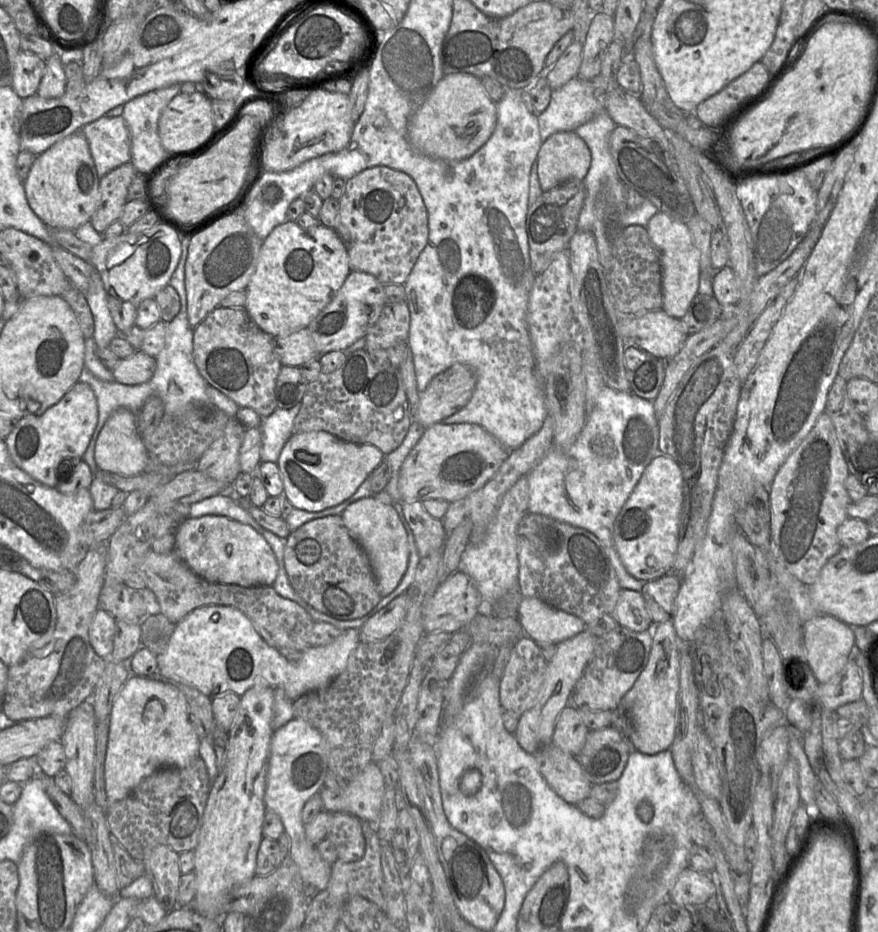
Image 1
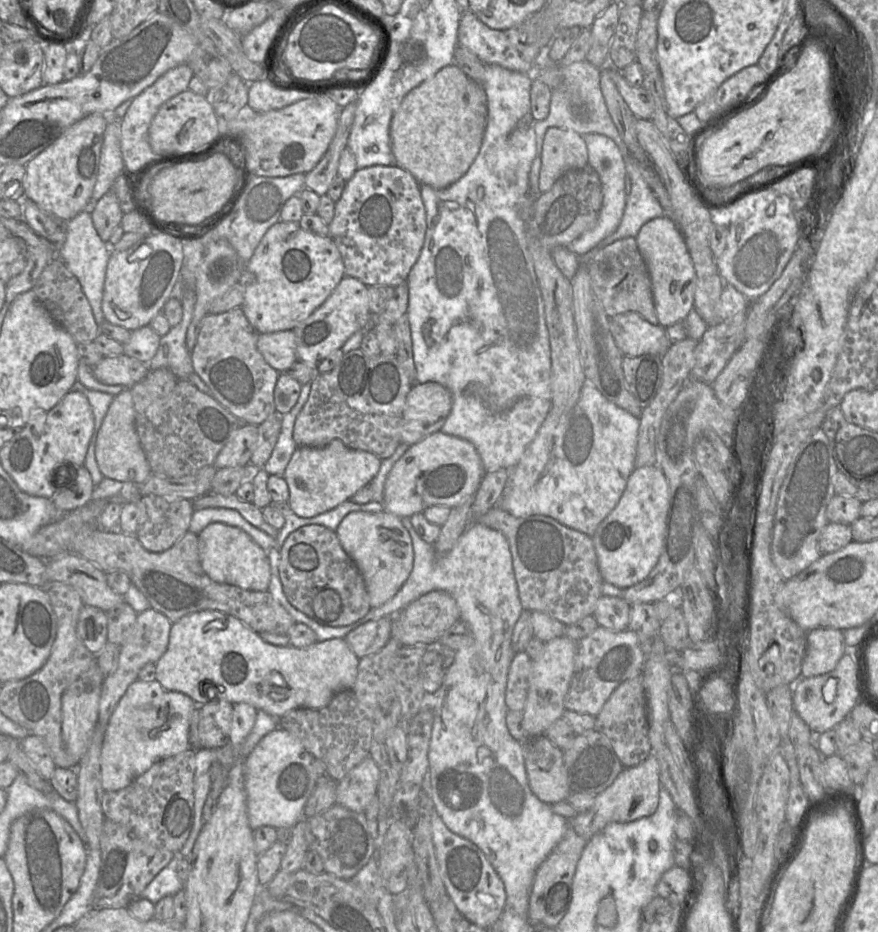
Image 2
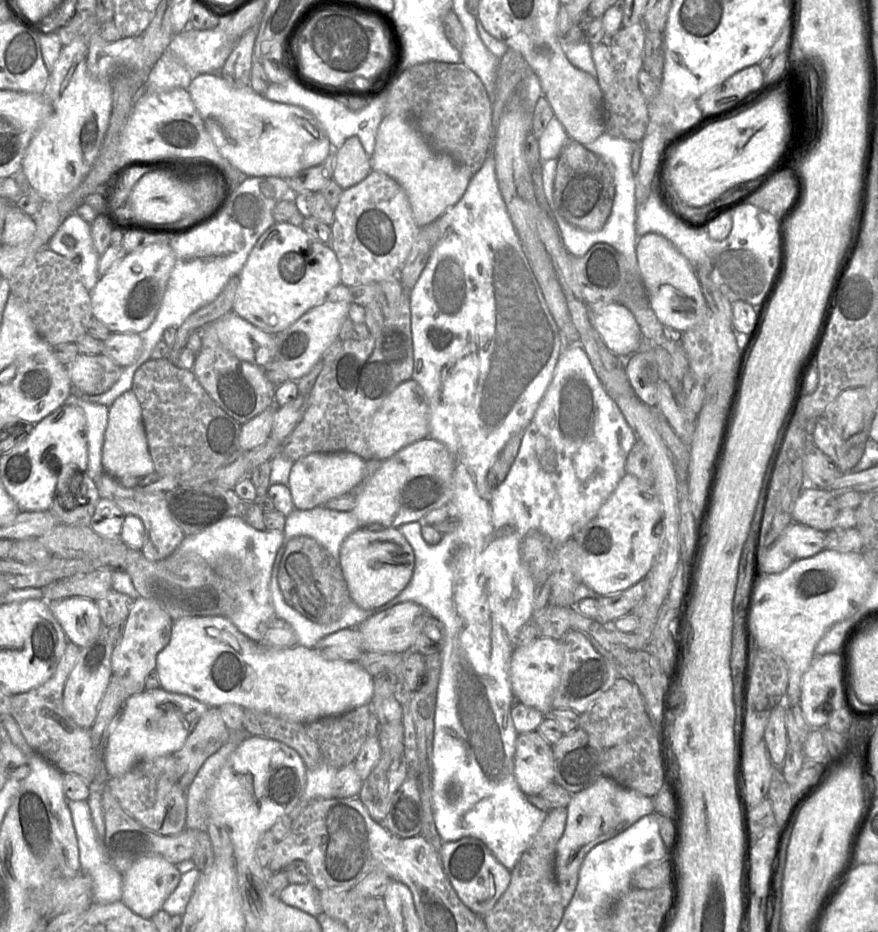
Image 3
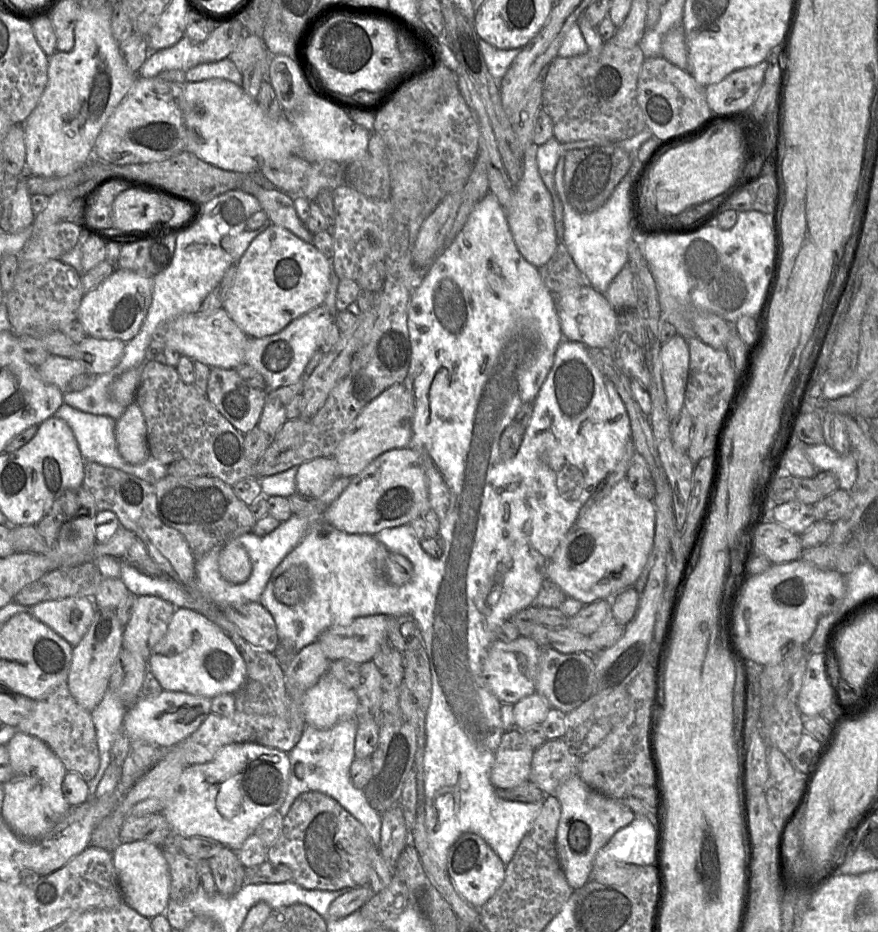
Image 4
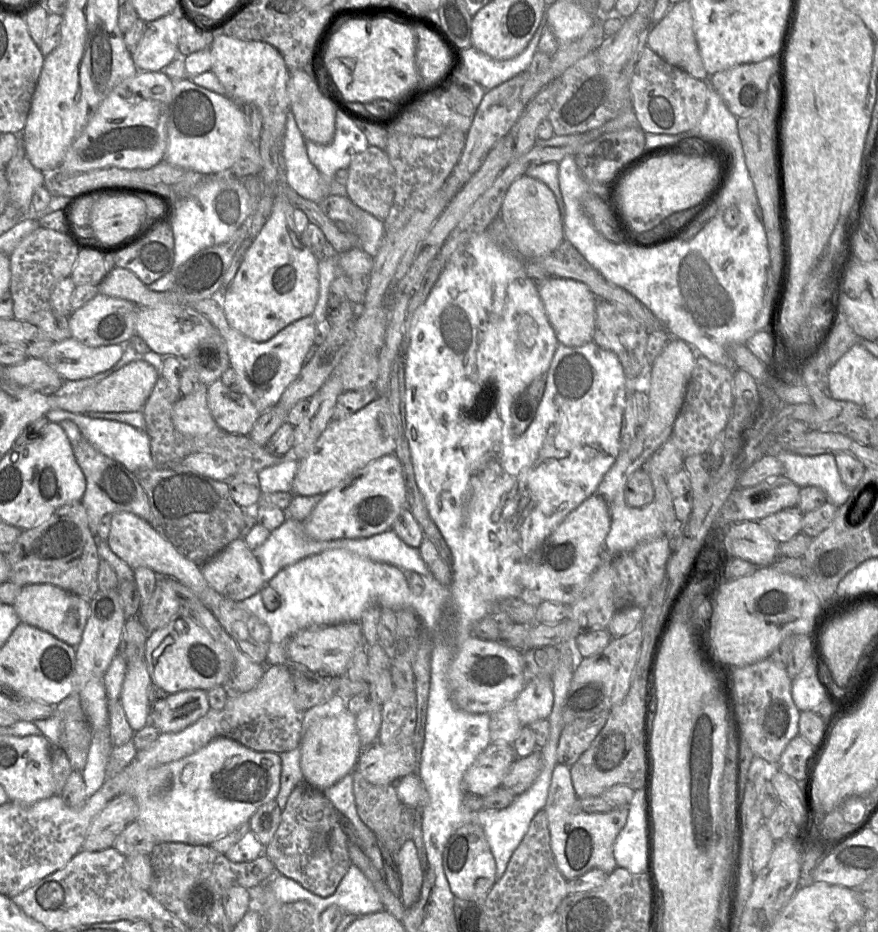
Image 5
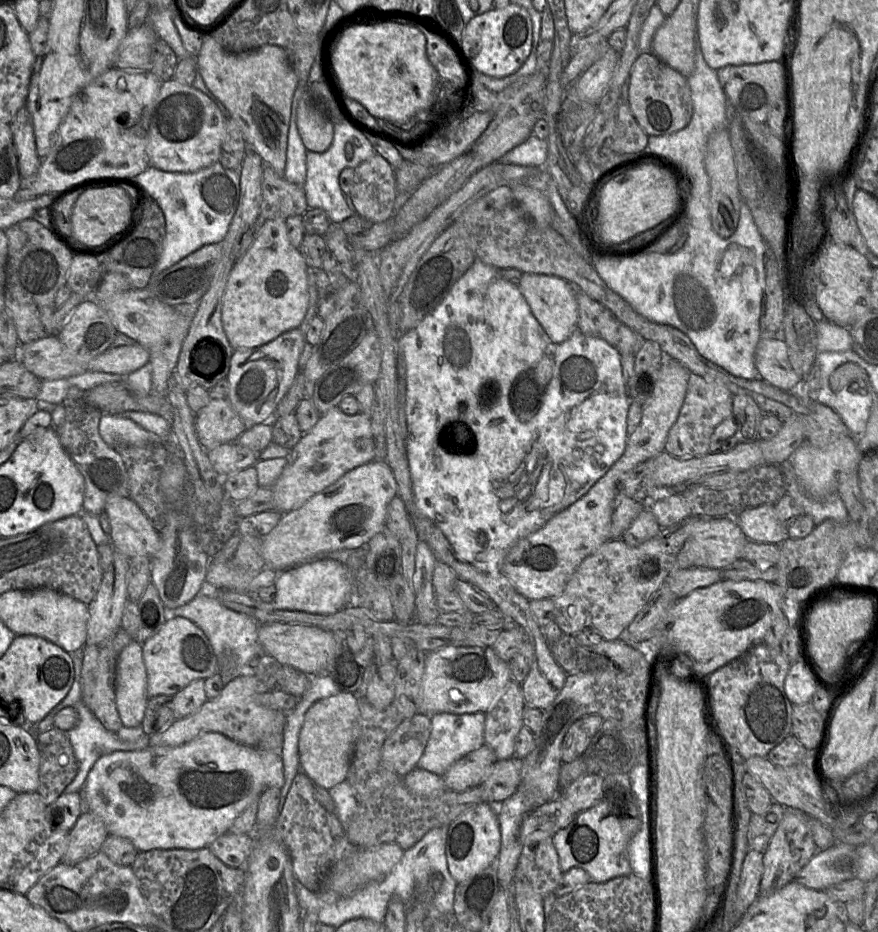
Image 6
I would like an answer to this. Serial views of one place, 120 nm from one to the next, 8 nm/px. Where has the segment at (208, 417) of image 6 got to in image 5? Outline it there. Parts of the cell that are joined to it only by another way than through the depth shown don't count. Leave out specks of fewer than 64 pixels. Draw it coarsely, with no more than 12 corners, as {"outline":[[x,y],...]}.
{"outline":[[221,379],[208,387],[208,407],[226,432],[249,435],[261,413]]}

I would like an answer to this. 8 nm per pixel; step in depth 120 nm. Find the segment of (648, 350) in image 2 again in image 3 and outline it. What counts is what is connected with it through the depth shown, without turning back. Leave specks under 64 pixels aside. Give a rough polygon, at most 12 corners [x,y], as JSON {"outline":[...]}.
{"outline":[[617,303],[589,306],[591,323],[605,346],[633,354],[641,330]]}

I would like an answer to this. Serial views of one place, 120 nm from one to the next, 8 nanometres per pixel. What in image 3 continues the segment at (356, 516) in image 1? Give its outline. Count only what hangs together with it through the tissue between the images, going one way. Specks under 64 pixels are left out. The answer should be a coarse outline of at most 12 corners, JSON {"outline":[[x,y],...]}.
{"outline":[[362,526],[339,557],[351,599],[384,605],[409,583],[397,528]]}

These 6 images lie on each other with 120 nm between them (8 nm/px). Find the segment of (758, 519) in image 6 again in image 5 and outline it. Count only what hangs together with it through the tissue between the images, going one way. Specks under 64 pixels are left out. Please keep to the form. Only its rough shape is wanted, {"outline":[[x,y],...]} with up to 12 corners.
{"outline":[[796,507],[775,512],[759,524],[779,543],[802,530]]}

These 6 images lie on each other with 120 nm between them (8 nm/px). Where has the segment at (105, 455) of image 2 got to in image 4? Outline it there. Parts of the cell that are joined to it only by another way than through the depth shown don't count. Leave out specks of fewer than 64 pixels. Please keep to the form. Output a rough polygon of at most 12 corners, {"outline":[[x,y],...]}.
{"outline":[[135,401],[116,419],[126,462],[150,455],[144,416]]}

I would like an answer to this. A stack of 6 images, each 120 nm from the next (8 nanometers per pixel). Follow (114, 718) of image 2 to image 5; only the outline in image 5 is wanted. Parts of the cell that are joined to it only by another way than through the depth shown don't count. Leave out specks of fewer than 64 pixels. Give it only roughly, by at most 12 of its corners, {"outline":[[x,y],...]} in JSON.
{"outline":[[207,691],[167,695],[150,713],[160,733],[176,733],[210,709]]}

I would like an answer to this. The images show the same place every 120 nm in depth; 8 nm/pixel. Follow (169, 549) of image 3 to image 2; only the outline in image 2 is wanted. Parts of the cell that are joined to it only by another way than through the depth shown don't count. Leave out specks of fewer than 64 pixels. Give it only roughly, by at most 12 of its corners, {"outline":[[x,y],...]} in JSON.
{"outline":[[139,498],[136,537],[164,552],[188,531],[192,500]]}

